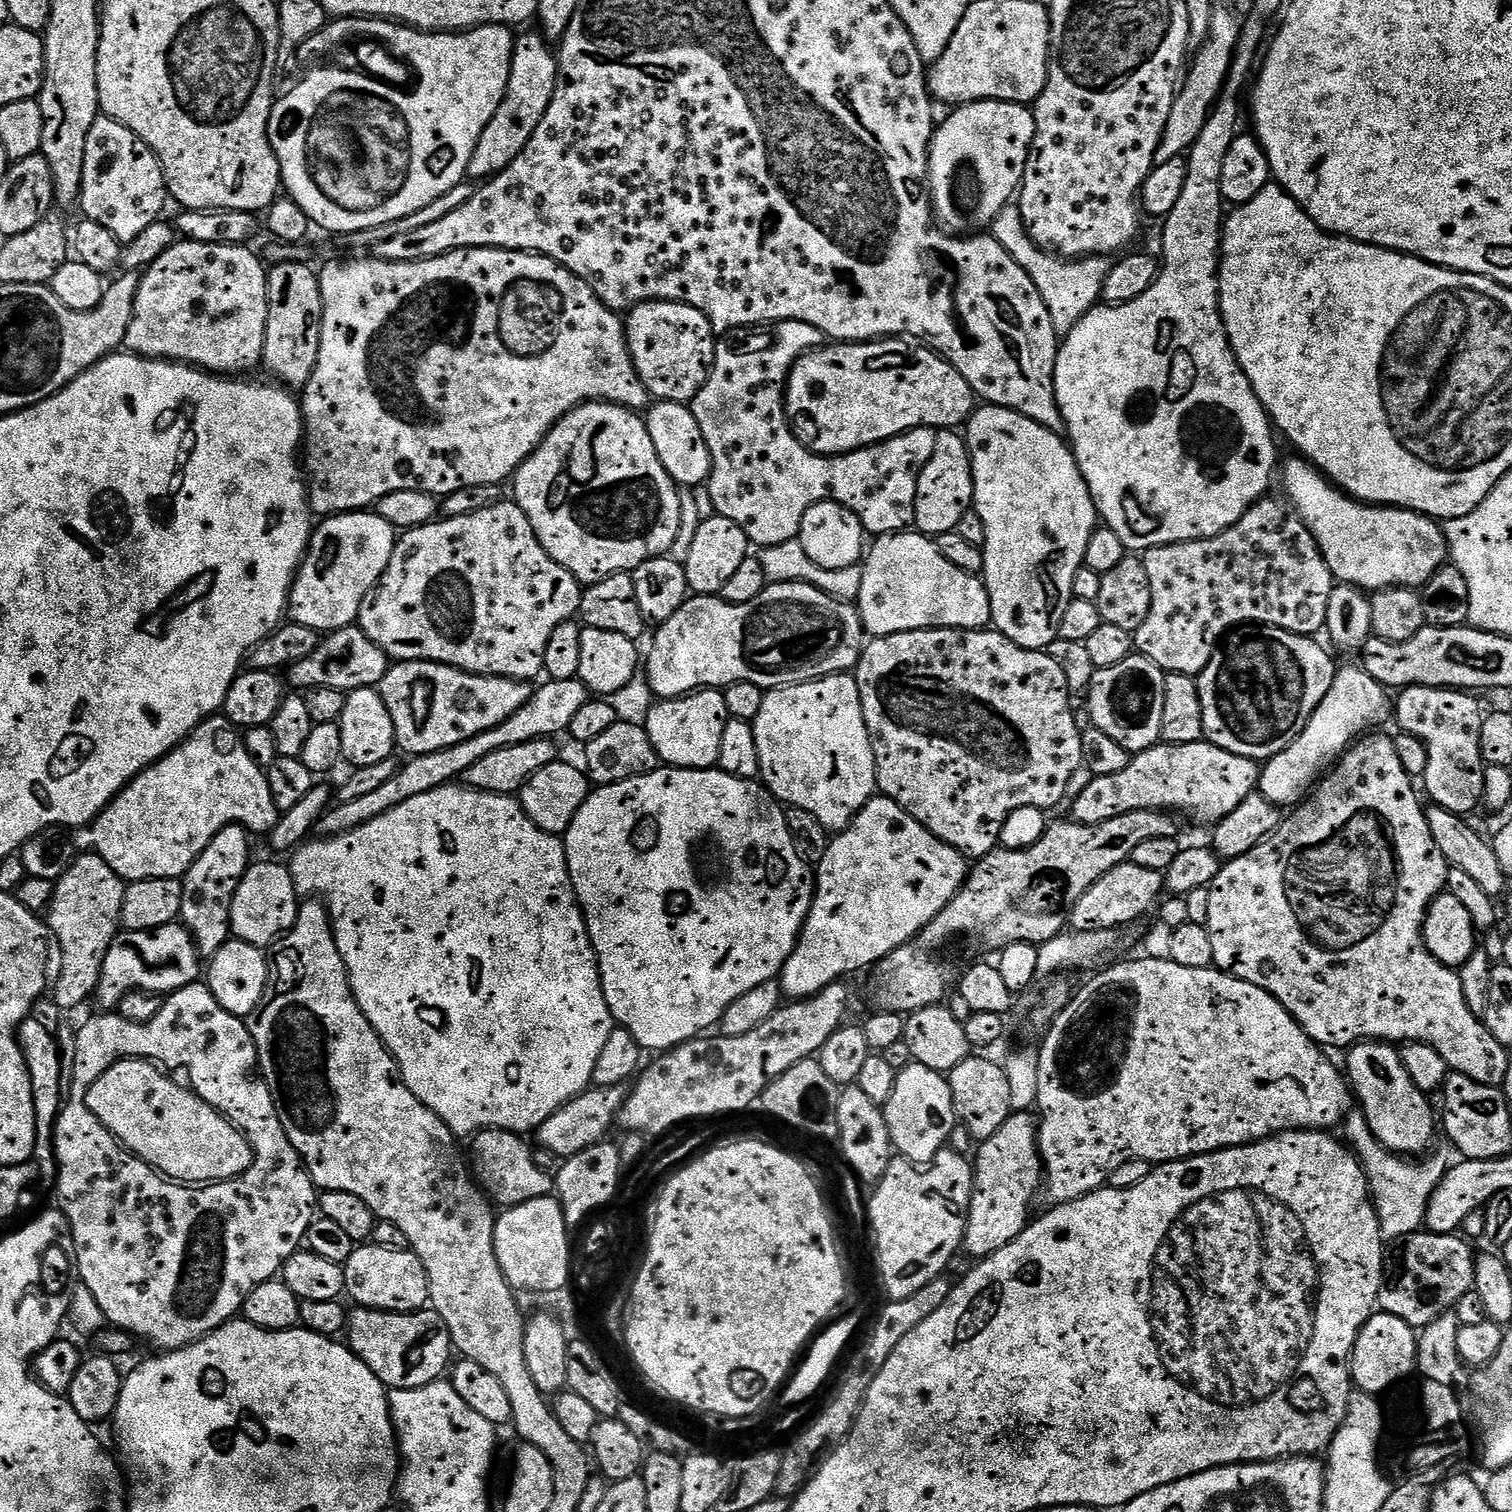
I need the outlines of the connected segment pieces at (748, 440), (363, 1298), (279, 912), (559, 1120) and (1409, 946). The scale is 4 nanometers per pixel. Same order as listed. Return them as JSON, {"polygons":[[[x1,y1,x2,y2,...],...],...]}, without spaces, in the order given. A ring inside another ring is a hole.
{"polygons":[[[781,320,775,325,776,341,769,348,756,348,753,352,743,352,740,348,727,348,724,342,716,345,716,361,712,373,708,375,706,386,698,390,691,402,694,418,702,426,702,438,710,446,712,473,706,485,712,499,715,515,738,522,757,549,778,546,790,542,800,535,802,518,806,510,818,502,833,500,846,506,862,522,865,533,873,537,890,536,894,532,911,529,916,523,914,502,918,490,918,478,934,454,936,432,931,428,912,428,901,436,891,436,880,444,870,444,853,452,842,452,839,456,822,456,810,451,792,432,788,423,788,413,784,402,784,390,788,383,788,373,792,371,801,356,821,347,826,337,822,330,806,322]],[[371,1242,357,1246,344,1264,344,1290,353,1305,383,1312,418,1312,430,1304,426,1266,415,1252,386,1250]],[[268,860,261,864,249,863,234,894,231,935,242,942,250,942,254,946,267,949,294,926,301,903,294,878,285,865,283,868,282,865,271,864]],[[610,1086,609,1088,593,1087,566,1102,542,1126,537,1128,534,1136,540,1139,540,1148,545,1152,553,1152,558,1158,567,1158,586,1150,590,1146,601,1143,604,1136,611,1130,612,1124,617,1123,620,1108,624,1099,628,1097,629,1089,624,1086]],[[1368,734,1359,742,1352,745,1343,756,1340,757,1338,763,1315,785,1314,791,1295,809,1296,812,1292,817,1281,819,1280,827,1264,840,1256,848,1252,848,1244,856,1239,856,1237,860,1229,860,1221,867,1220,872,1214,878,1214,882,1208,888,1210,894,1210,914,1208,915,1207,930,1212,935,1214,942,1214,958,1213,965,1219,968,1221,972,1229,972,1231,976,1237,976,1239,980,1250,982,1254,986,1258,986,1262,990,1266,990,1274,998,1278,998,1278,1002,1282,1002,1284,1009,1292,1015,1295,1020,1302,1026,1302,1030,1314,1041,1317,1045,1328,1048,1341,1048,1347,1050,1353,1044,1361,1042,1387,1042,1393,1046,1403,1046,1406,1044,1429,1044,1442,1054,1442,1058,1448,1063,1449,1069,1452,1072,1461,1072,1466,1078,1470,1078,1479,1084,1485,1084,1491,1088,1500,1088,1506,1078,1506,1070,1510,1067,1508,1060,1509,1049,1505,1045,1500,1044,1494,1038,1494,1034,1490,1034,1490,1030,1486,1030,1483,1019,1475,1016,1470,1010,1470,1006,1466,1006,1466,998,1462,994,1462,982,1459,975,1453,969,1448,968,1445,964,1440,964,1428,952,1428,947,1424,945,1424,917,1428,915,1428,908,1434,903,1437,896,1445,891,1448,882,1448,869,1450,867,1448,859,1442,854,1442,850,1438,850,1438,846,1434,842,1434,834,1430,834,1430,826,1428,825,1428,814,1425,805,1420,805,1420,800,1416,797,1416,792,1412,789,1414,784,1413,777,1408,775,1407,770,1402,766,1398,758,1398,750,1396,749,1395,739,1390,735,1376,736,1380,734]]]}

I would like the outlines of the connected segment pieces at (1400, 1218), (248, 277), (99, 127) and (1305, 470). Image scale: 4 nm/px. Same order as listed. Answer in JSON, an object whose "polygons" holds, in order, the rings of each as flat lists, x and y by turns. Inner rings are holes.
{"polygons":[[[1352,1110,1342,1121,1343,1139,1346,1141,1356,1160,1362,1166,1364,1177,1368,1179,1368,1190,1372,1197,1372,1205,1376,1207,1376,1217,1380,1223,1380,1233,1386,1242,1395,1242,1404,1236,1421,1231,1428,1218,1428,1203,1434,1191,1440,1184,1440,1179,1446,1171,1446,1163,1440,1156,1433,1160,1424,1158,1405,1158,1396,1155,1370,1130,1363,1111]],[[181,239,170,250,166,250,166,254,162,254,162,258,158,258,158,262,154,262,141,275,140,289,134,302,134,314,130,318,130,330,126,330,124,348,134,356,147,356,150,360,175,360,181,364,191,364,194,368,202,368,205,372,227,374,232,378,248,374,244,372,250,371,251,368,259,369,264,359,264,339,268,321,268,274,265,261,260,261,250,249,251,247,242,244,218,246]],[[106,115,96,117,94,126,90,126,90,134,86,138,86,162,82,166,82,190,80,191,79,211,84,211,83,215,89,220,98,222,102,226,106,226,106,230,110,230,110,234,114,234,114,238,118,238,121,244,129,244,134,238,138,238,138,234,142,234,142,230,146,230,146,226,150,226,156,220,161,219,164,208,164,200,169,199,168,190,164,182,164,167,160,165,160,159,156,157,156,153,150,150,150,146,146,146,146,142,142,142,142,138,138,138,138,134,134,134,126,126,122,126,116,120,112,120]],[[1303,458,1283,461,1284,492,1287,503,1295,508,1306,526,1314,534,1333,577,1341,584,1350,584,1353,588,1379,590,1382,588,1415,588,1427,584,1428,579,1438,569,1445,567,1449,559,1448,542,1444,538,1443,527,1435,519,1421,516,1419,512,1410,512,1406,508,1373,506,1353,500,1347,492,1341,492,1320,469]]]}

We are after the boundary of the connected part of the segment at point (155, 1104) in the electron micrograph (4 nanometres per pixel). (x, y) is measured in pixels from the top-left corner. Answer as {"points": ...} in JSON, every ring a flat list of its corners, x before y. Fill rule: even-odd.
{"points":[[120,1060,102,1074,87,1092,85,1104,99,1118,122,1145,131,1151,136,1148,154,1164,178,1178,218,1178,230,1176,253,1162,253,1150,244,1133,227,1120,213,1106,185,1085,180,1086,173,1077,168,1077,151,1061]]}

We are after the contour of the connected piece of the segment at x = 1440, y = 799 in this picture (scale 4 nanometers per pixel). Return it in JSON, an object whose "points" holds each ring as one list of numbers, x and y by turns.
{"points":[[1416,685,1399,693,1394,718,1405,735,1417,737,1427,750,1427,768,1422,777,1432,802,1456,816,1468,816,1483,803,1485,762,1481,757,1484,709,1471,693]]}

